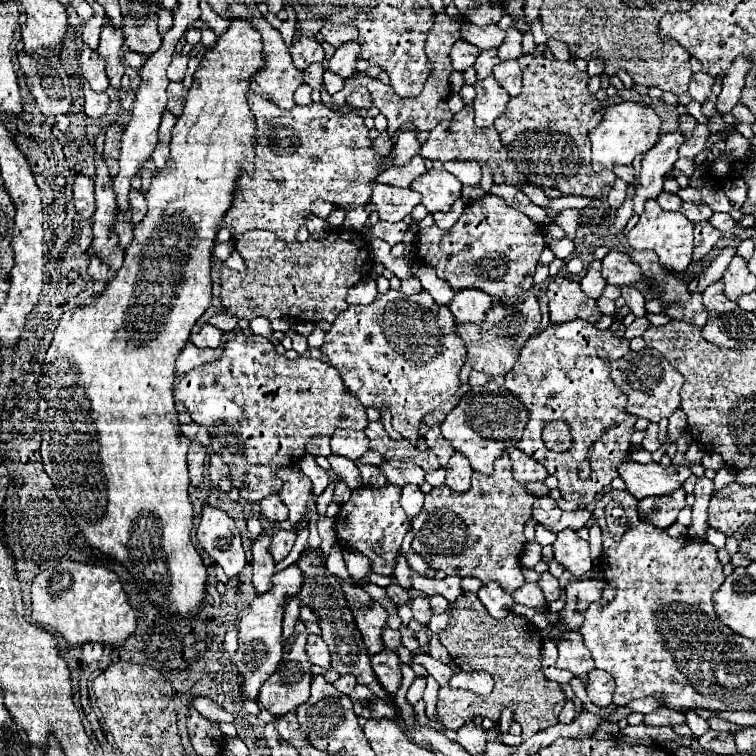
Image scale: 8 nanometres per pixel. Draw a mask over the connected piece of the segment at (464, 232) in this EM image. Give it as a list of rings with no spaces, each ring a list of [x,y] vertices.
[[[486,193],[480,201],[464,207],[464,213],[452,229],[442,231],[438,225],[422,229],[418,233],[416,253],[424,265],[432,265],[438,277],[450,283],[452,291],[476,287],[506,301],[522,297],[532,287],[534,269],[544,245],[542,229],[528,215],[510,207],[504,197]]]

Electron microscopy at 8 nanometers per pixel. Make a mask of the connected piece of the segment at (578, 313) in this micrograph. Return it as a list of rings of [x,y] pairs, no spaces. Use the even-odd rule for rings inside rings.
[[[554,277],[546,289],[548,307],[550,307],[550,323],[560,325],[572,319],[586,319],[596,323],[602,313],[592,297],[584,295],[580,283],[570,277]]]

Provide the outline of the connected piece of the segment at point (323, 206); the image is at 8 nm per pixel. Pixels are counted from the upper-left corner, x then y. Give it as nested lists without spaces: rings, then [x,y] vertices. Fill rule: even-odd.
[[[314,201],[312,203],[312,213],[320,219],[328,219],[330,217],[330,211],[334,209],[332,203],[326,203],[326,201]]]

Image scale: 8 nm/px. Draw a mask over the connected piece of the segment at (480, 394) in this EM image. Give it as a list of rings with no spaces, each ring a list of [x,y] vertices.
[[[490,381],[484,387],[472,387],[454,407],[454,411],[446,415],[440,429],[442,435],[452,443],[452,447],[468,457],[474,471],[490,475],[494,471],[496,457],[500,457],[506,447],[512,447],[520,441],[526,421],[528,411],[518,401],[518,397],[506,391],[506,387]]]

